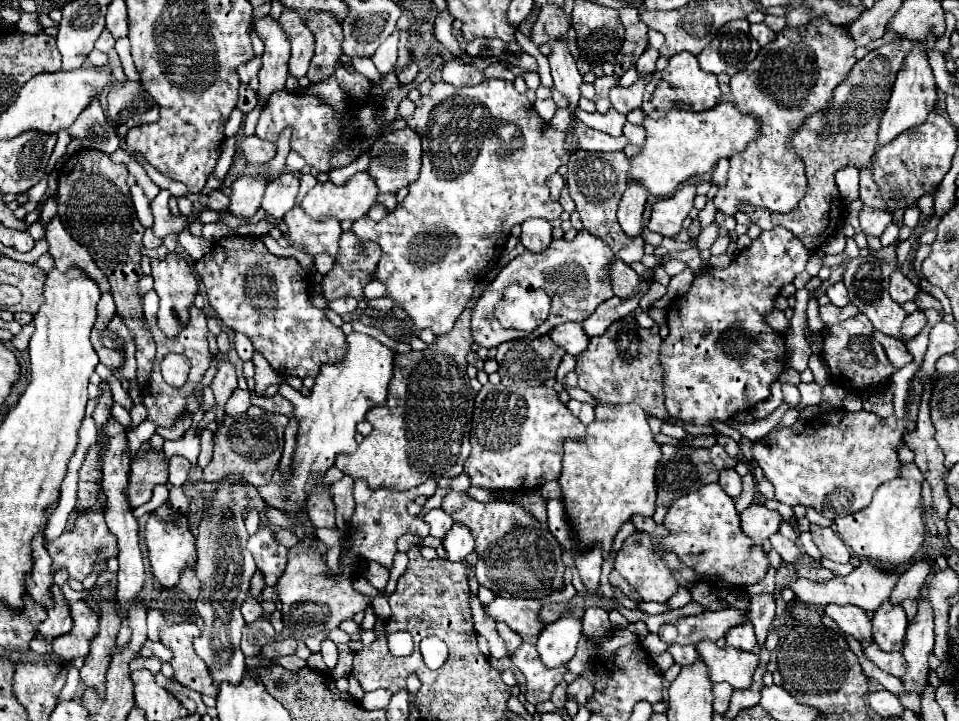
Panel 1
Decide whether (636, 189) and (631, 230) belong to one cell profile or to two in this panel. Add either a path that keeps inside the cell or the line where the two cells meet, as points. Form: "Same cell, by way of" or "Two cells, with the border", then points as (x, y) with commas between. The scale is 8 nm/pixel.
Same cell, by way of (636, 210)

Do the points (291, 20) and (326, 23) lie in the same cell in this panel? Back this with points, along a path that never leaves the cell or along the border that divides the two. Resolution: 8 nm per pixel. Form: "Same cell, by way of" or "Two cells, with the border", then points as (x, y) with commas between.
Two cells, with the border (306, 17), (306, 24), (315, 37), (315, 52), (312, 56), (307, 75)

